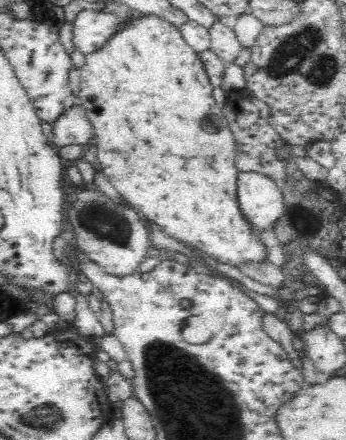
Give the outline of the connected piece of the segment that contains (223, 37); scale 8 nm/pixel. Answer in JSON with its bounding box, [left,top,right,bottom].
[209,20,243,64]

